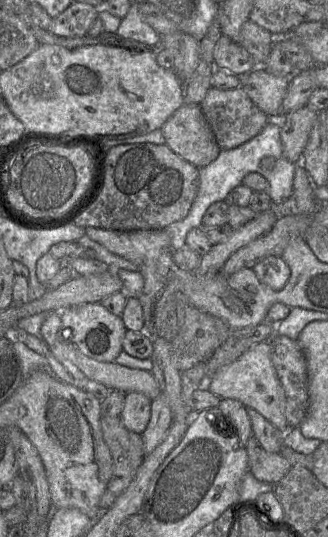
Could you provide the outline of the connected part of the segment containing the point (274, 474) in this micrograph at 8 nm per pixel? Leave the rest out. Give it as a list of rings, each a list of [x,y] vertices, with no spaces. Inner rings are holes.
[[[252,435],[246,445],[249,471],[265,483],[277,484],[291,468],[290,463],[281,453],[269,453]]]

